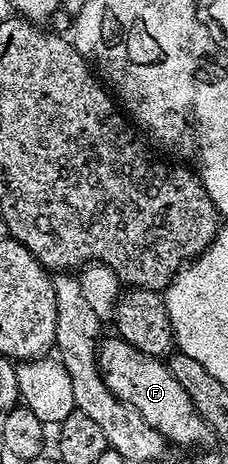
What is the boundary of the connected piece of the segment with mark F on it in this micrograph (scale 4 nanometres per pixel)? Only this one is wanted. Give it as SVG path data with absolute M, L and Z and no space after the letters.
M115 334L105 335L98 345L98 359L100 362L100 377L106 386L118 398L122 398L158 434L162 434L169 445L181 444L184 448L192 448L195 444L204 444L210 440L208 423L201 418L194 402L190 402L190 394L182 390L178 378L170 374L167 363L155 356L148 356L138 351L130 342L120 339Z

